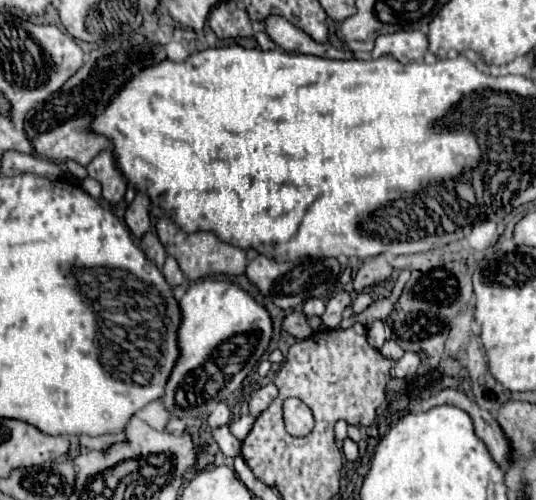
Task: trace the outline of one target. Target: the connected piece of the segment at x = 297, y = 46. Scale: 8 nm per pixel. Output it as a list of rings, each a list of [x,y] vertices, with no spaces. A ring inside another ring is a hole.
[[[270,16],[264,22],[268,36],[282,46],[290,54],[316,54],[324,58],[334,58],[334,60],[348,60],[354,58],[356,54],[350,50],[338,50],[330,44],[318,44],[310,36],[306,36],[302,30],[292,26],[288,20],[282,16]]]

